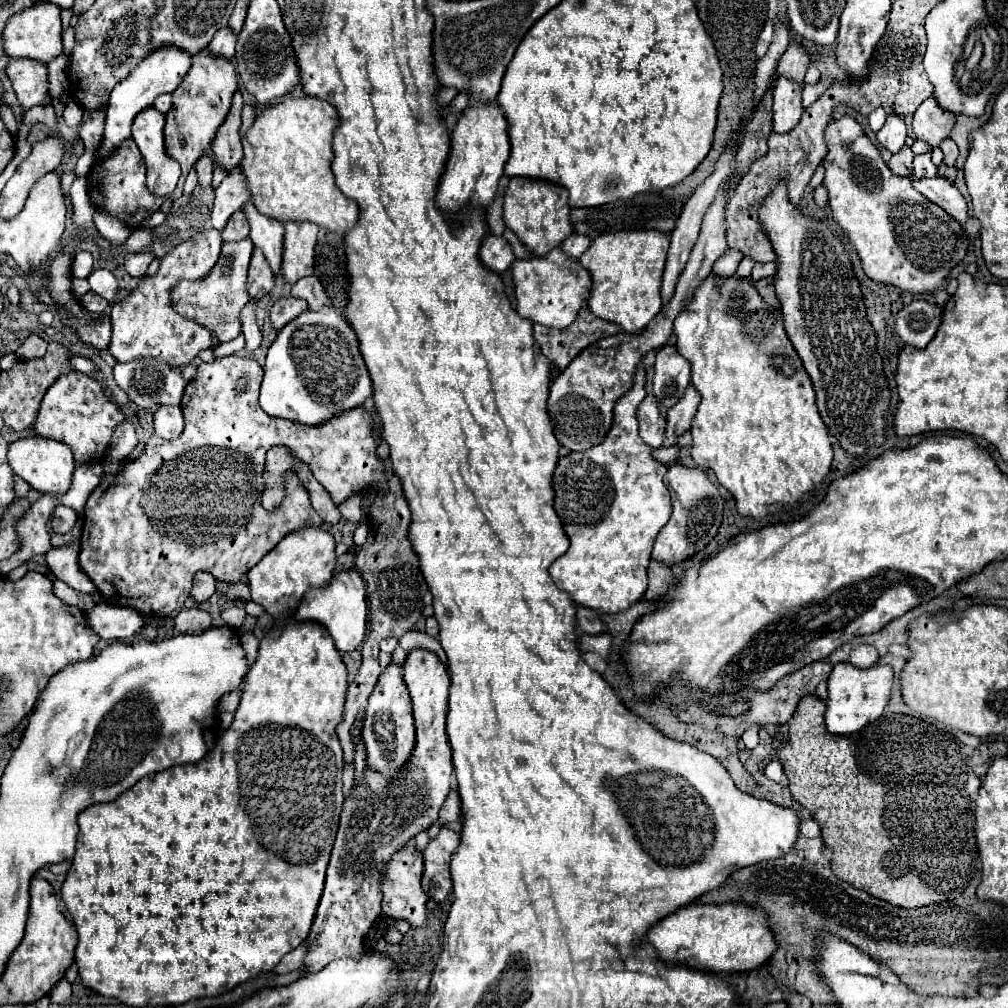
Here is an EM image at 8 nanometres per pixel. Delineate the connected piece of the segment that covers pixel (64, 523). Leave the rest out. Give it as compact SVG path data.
M58 505L58 507L54 509L52 529L54 529L54 533L64 535L64 533L70 533L70 531L72 531L72 527L74 527L76 521L78 521L78 515L76 515L74 509L64 507L64 505Z

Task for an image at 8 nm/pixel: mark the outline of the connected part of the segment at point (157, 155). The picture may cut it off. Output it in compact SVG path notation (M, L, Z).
M154 107L138 113L132 125L132 139L146 159L148 189L158 195L168 195L174 191L180 177L180 165L176 159L168 157L164 147L164 115Z

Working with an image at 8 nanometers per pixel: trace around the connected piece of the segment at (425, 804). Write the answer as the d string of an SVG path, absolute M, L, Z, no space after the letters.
M414 649L404 663L404 683L414 703L416 725L416 747L406 763L406 771L402 771L402 775L396 773L394 777L386 777L384 773L366 767L364 777L350 787L340 813L340 827L326 871L326 885L312 929L306 937L308 953L304 963L294 973L276 975L264 989L290 985L302 975L320 971L334 959L360 959L364 953L362 941L374 921L382 915L380 879L384 865L396 851L400 851L400 847L404 847L404 843L408 843L408 839L414 839L420 831L430 829L438 821L440 809L452 789L452 759L444 729L450 677L434 653Z

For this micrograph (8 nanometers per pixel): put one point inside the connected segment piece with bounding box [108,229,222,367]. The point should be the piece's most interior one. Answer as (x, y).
(143, 324)

